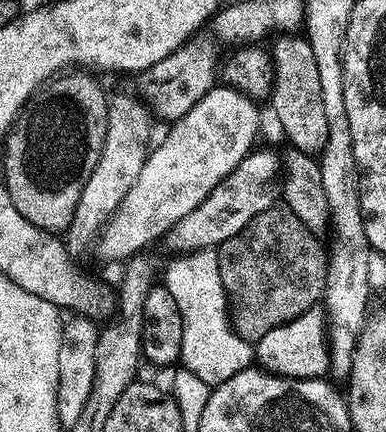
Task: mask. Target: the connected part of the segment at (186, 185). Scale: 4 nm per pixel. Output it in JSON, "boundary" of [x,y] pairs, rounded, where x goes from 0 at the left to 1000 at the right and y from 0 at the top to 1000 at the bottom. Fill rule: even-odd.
{"boundary":[[[552,201],[521,234],[503,238],[482,266],[472,266],[459,280],[443,282],[435,310],[412,326],[386,352],[378,377],[368,377],[368,398],[358,403],[358,417],[347,433],[326,447],[326,461],[316,465],[308,488],[288,505],[264,542],[269,558],[269,586],[295,602],[319,606],[324,600],[347,593],[350,586],[381,579],[391,558],[404,558],[433,544],[472,507],[472,498],[492,498],[513,470],[554,442],[627,377],[627,368],[655,352],[666,333],[663,315],[674,308],[674,252],[661,231],[622,215],[611,206],[588,201]]]}

